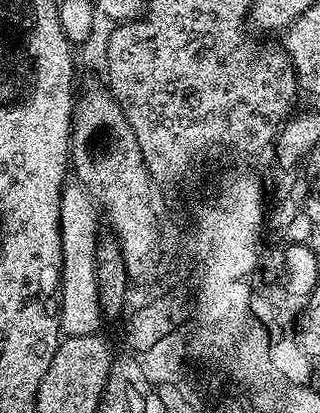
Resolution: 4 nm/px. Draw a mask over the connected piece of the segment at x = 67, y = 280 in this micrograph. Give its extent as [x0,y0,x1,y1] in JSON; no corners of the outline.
[60,181,103,337]

